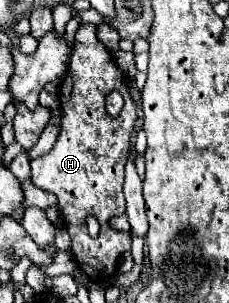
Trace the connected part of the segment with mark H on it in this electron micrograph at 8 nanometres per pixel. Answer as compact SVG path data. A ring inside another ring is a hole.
M80 25L76 43L72 49L70 69L60 83L60 111L62 131L50 153L30 161L32 183L48 193L54 193L62 213L64 227L70 235L70 251L82 273L92 281L104 281L116 275L120 259L130 251L130 235L116 231L110 219L124 213L124 161L130 151L130 137L138 119L136 105L124 81L124 73L116 67L112 55L96 37L96 25ZM116 89L124 97L124 109L114 119L104 109L106 95ZM94 215L100 223L100 235L94 239L88 235L86 217Z

